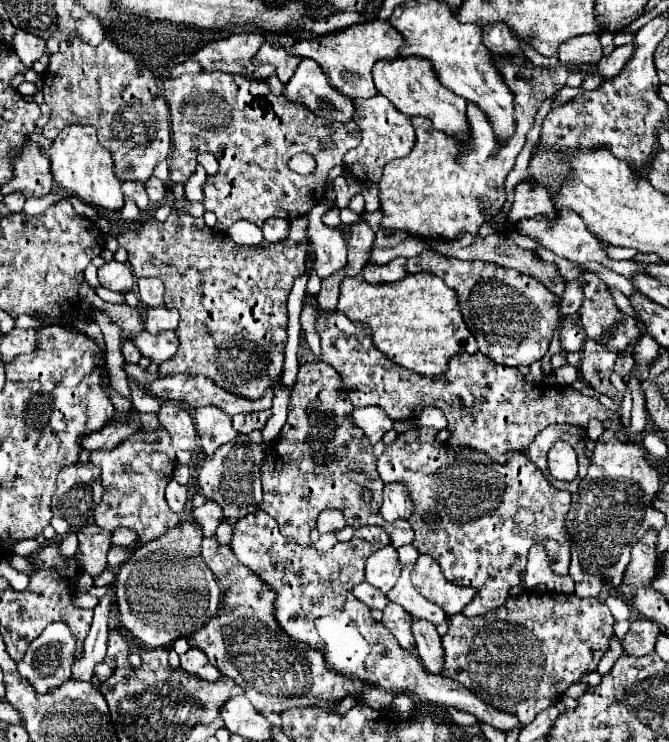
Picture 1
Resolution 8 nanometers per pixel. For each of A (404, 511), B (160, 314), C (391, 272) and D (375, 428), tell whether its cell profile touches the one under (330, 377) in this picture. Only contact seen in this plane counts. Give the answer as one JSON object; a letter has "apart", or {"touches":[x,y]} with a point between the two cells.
{"A":{"touches":[381,504]},"B":"apart","C":"apart","D":{"touches":[360,428]}}

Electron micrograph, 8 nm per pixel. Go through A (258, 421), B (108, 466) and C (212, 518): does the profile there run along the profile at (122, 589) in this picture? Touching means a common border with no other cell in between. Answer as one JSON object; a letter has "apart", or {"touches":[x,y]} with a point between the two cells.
{"A":"apart","B":{"touches":[159,536]},"C":{"touches":[199,528]}}

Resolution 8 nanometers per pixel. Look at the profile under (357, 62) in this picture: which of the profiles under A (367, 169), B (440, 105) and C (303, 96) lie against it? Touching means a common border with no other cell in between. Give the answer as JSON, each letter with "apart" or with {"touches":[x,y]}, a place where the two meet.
{"A":{"touches":[365,98]},"B":{"touches":[372,67]},"C":{"touches":[327,77]}}

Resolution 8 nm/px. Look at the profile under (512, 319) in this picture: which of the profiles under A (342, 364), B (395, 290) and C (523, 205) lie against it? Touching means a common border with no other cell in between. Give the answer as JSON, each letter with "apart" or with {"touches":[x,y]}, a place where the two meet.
{"A":{"touches":[496,362]},"B":{"touches":[457,302]},"C":"apart"}

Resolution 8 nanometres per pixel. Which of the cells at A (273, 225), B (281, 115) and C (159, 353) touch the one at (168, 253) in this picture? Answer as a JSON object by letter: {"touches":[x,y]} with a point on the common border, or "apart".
{"A":{"touches":[281,238]},"B":{"touches":[297,216]},"C":{"touches":[175,352]}}

